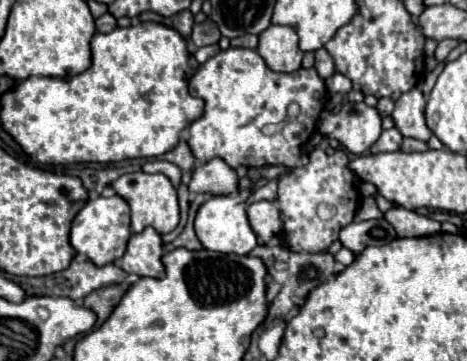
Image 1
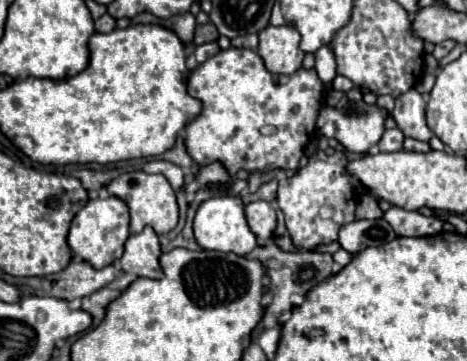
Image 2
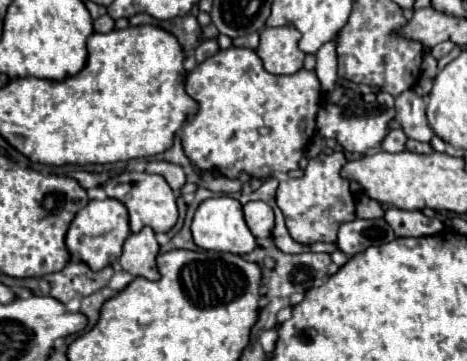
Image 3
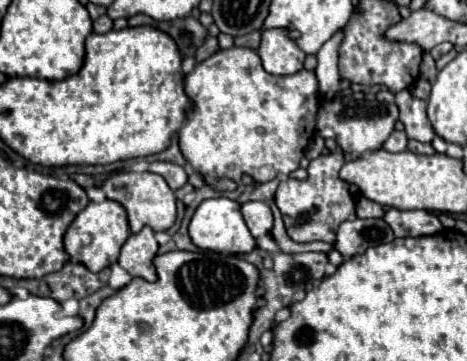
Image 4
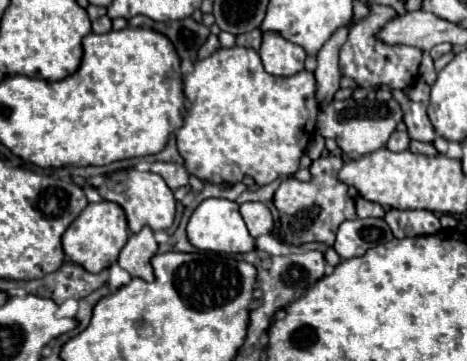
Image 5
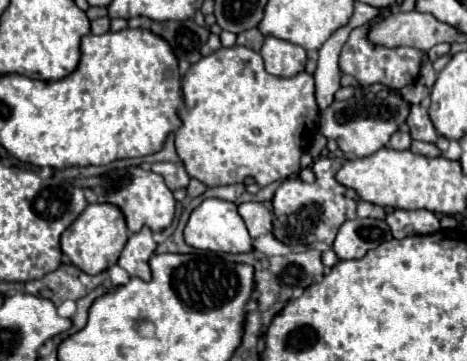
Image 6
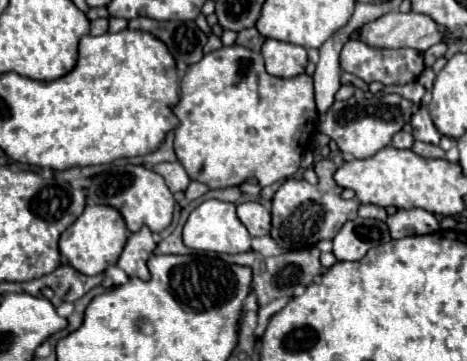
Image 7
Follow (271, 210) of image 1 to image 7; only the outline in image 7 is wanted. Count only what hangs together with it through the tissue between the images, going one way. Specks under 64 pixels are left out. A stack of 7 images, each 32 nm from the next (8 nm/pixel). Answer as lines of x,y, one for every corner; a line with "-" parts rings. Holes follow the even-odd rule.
260,202
238,204
238,218
244,222
250,236
264,236
270,232
270,210

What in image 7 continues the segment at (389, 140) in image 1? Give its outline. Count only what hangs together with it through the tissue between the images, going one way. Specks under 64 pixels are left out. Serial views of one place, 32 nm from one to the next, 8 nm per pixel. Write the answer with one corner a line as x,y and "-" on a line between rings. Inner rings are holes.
396,132
396,136
392,138
392,146
394,148
412,148
412,144
414,144
414,138
412,138
412,134
410,132

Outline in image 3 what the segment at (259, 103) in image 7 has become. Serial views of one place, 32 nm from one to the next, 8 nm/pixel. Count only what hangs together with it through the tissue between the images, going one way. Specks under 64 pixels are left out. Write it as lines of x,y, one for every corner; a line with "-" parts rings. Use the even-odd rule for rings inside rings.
228,48
228,50
220,50
218,54
206,58
202,64
198,64
190,74
188,74
188,80
186,80
186,92
200,104
200,110
198,114
194,114
186,124
184,124
184,134
182,134
182,146
184,146
184,152
186,156
192,160
192,164
200,170
200,172
206,172
210,168
218,168
222,172
222,176
226,178
238,178
240,172
248,172
250,176
258,176
258,178
268,178
276,172
290,172
290,170
296,170
298,168
298,162
300,158
304,156
304,148
308,144
308,140
312,138
314,130
316,130
316,114
318,114
318,108
320,108
320,80
316,76
314,70
298,70
296,74
290,74
290,76
274,76
270,72
264,70
262,66
262,60
258,58
258,54
250,48
-
260,128
270,128
272,132
268,136
262,136
260,134

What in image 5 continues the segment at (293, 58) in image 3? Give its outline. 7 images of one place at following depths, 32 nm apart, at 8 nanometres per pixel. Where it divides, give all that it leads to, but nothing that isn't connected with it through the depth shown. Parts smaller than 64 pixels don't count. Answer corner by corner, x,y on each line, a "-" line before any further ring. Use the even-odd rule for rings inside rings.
264,32
258,54
262,58
264,70
272,76
292,76
304,70
306,52
278,32

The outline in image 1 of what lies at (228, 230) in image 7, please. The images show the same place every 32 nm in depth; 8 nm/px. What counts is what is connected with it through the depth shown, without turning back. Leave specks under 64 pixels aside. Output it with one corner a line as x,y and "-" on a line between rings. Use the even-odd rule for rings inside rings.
236,192
234,196
212,196
208,202
204,202
196,214
194,230
200,244
206,250
244,256
256,248
256,234
250,228
248,216
246,216
246,198
240,192

